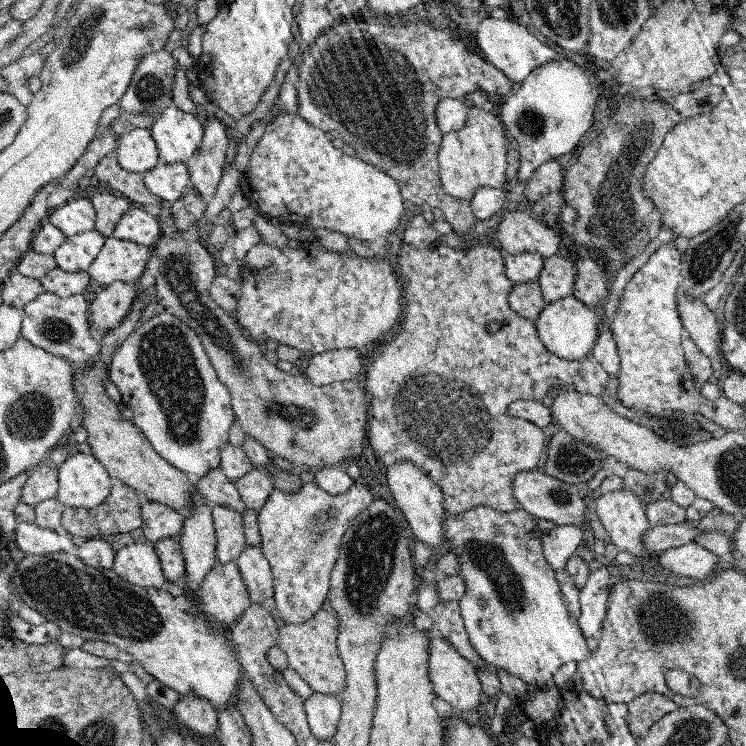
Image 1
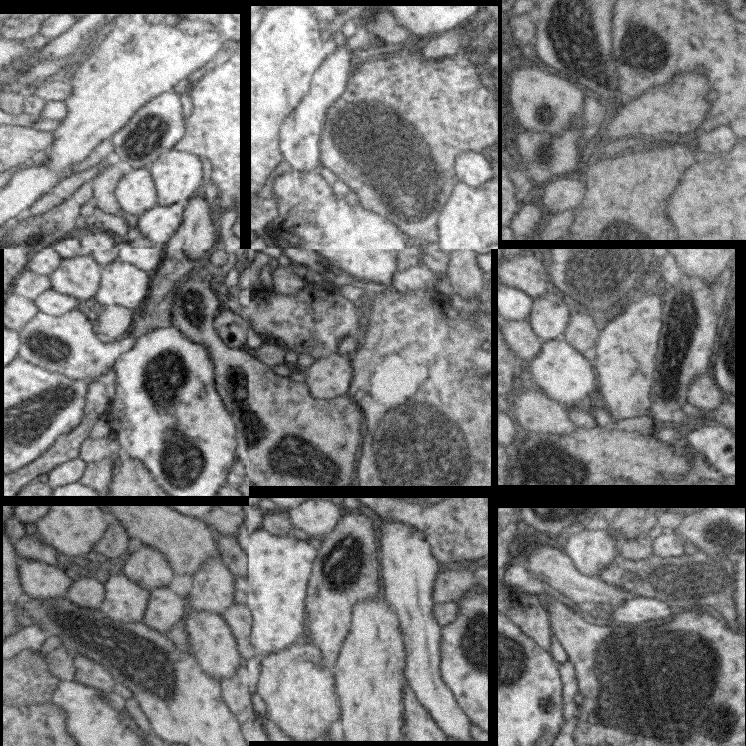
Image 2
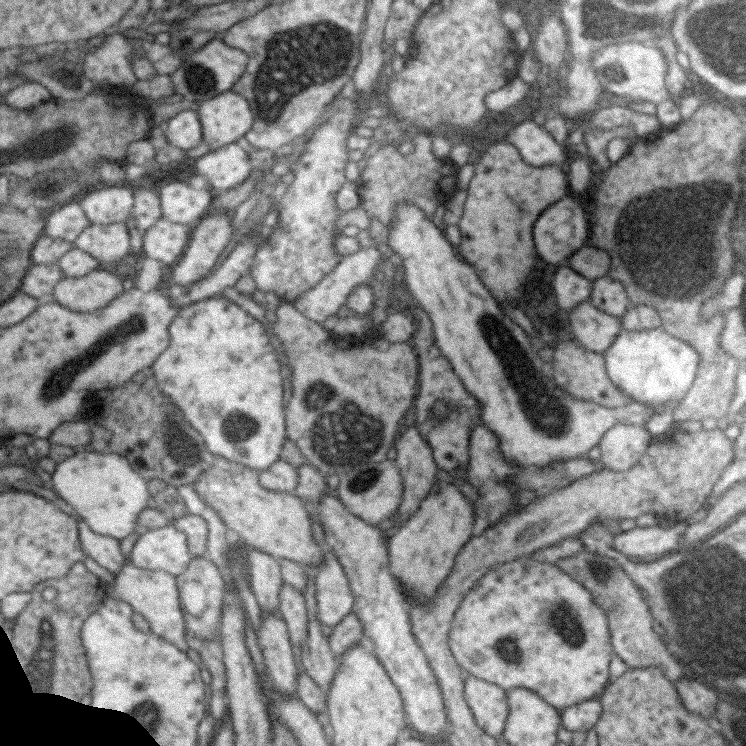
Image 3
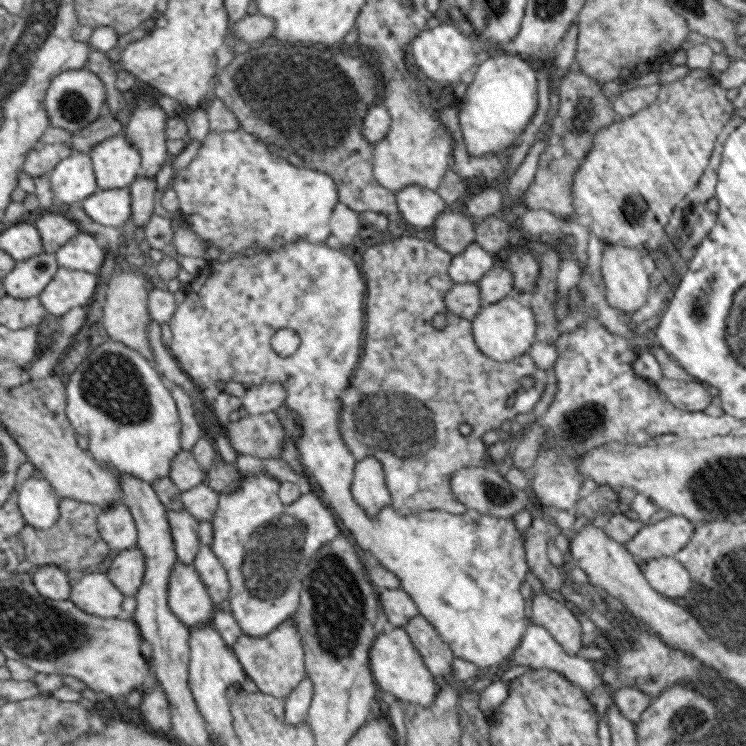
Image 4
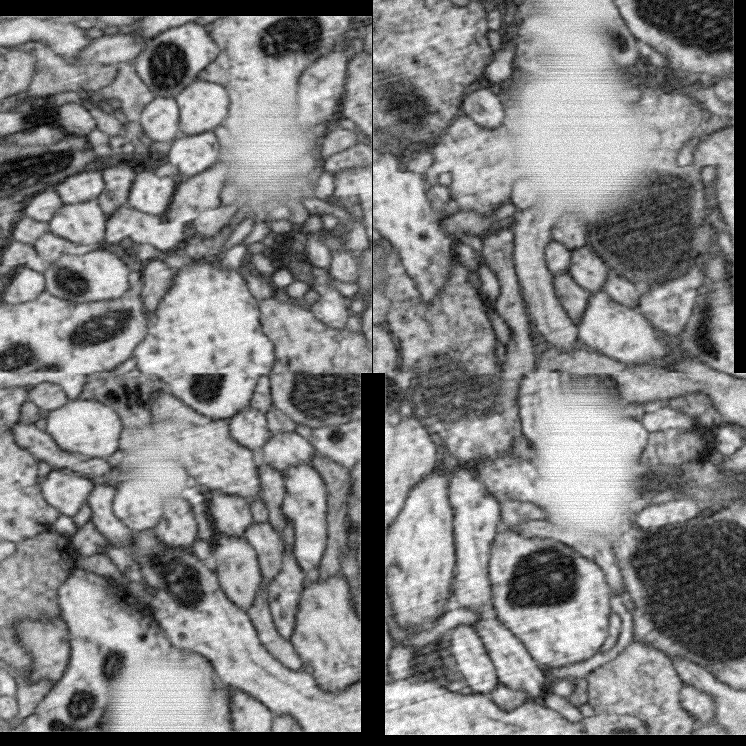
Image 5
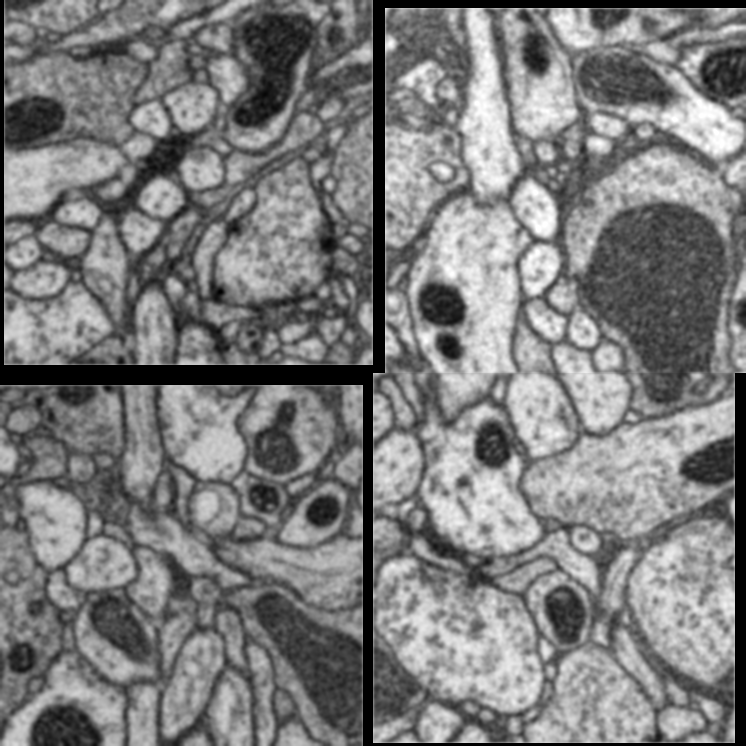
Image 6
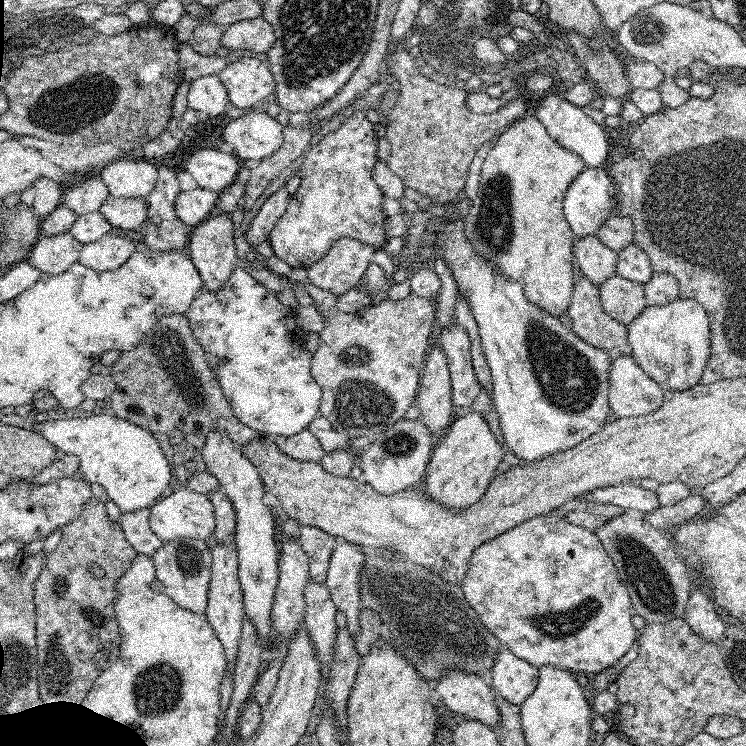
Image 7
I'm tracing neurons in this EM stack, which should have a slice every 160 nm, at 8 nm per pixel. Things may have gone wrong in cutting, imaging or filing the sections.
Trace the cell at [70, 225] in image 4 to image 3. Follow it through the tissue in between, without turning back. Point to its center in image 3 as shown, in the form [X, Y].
[147, 211]

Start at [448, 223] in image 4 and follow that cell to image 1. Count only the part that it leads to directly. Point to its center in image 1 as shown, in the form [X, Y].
[518, 233]

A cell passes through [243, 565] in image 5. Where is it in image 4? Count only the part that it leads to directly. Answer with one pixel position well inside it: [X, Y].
[188, 600]

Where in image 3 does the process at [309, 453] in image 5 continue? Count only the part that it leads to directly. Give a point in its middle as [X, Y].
[362, 551]

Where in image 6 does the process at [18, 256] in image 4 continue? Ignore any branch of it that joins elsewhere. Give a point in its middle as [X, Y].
[84, 214]

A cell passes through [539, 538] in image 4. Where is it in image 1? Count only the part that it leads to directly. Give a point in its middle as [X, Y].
[593, 600]

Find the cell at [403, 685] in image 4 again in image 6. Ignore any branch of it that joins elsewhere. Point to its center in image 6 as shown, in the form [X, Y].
[437, 723]

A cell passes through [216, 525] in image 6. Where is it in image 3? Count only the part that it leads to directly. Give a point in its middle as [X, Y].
[279, 477]

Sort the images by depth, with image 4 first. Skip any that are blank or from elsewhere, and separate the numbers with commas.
4, 1, 2, 5, 3, 7, 6

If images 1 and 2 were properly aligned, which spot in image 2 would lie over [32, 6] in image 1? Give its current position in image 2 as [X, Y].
[30, 37]

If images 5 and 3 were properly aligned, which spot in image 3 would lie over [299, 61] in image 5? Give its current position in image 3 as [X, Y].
[321, 68]

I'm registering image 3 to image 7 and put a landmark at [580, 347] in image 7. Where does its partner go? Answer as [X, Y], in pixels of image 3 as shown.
[560, 386]

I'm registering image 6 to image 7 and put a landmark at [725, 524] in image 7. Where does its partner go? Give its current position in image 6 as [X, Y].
[638, 569]

